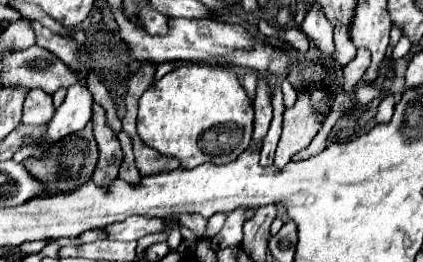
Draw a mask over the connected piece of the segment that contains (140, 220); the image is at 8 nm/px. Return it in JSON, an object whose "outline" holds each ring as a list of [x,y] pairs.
{"outline":[[[133,215],[127,217],[123,223],[111,223],[111,227],[103,227],[101,231],[107,235],[107,239],[119,239],[119,241],[137,241],[143,235],[163,231],[163,219],[145,217],[145,215]]]}

